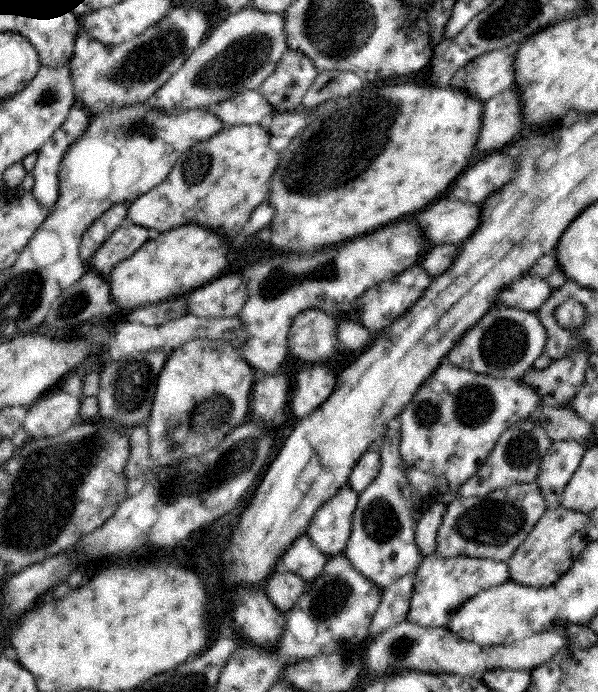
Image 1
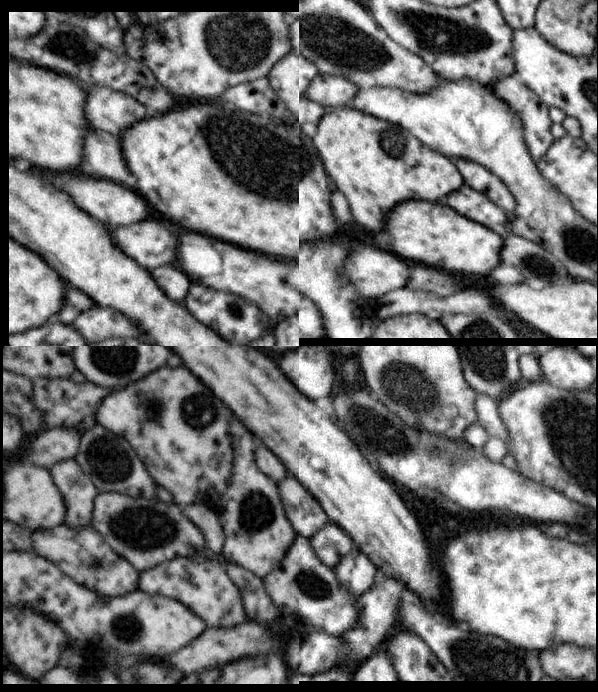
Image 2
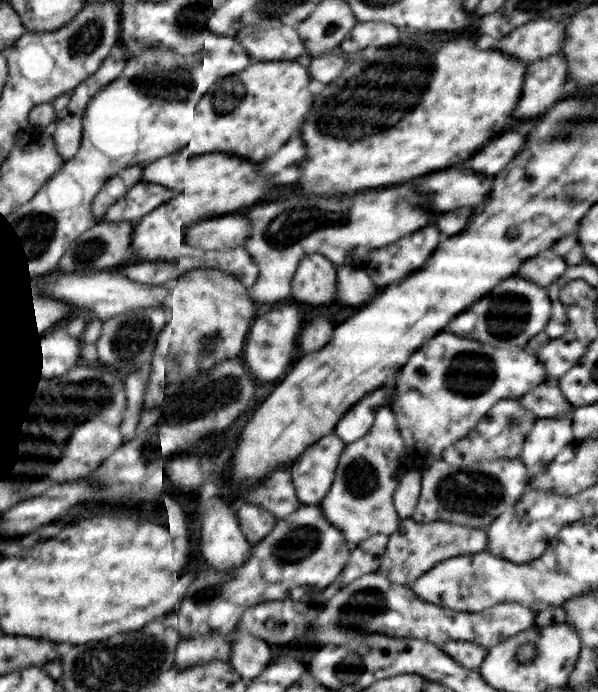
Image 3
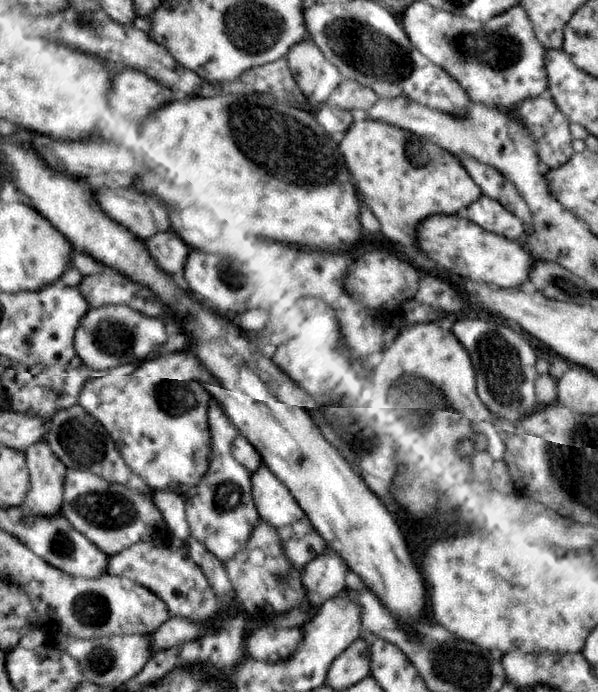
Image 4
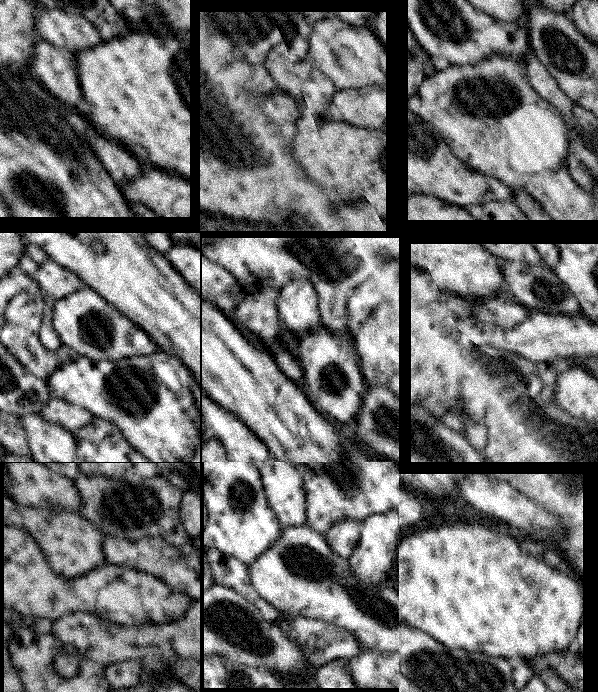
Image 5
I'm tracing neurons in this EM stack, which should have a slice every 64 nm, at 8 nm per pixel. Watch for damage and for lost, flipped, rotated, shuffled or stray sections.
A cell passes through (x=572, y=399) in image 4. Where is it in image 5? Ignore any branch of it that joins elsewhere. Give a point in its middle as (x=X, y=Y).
(x=577, y=393)

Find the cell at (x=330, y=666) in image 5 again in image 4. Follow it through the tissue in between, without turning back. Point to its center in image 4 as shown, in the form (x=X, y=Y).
(x=349, y=667)

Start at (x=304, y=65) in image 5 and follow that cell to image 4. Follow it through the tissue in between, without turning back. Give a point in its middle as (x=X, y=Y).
(x=315, y=78)

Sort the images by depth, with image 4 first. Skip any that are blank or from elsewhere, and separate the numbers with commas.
4, 2, 1, 3, 5

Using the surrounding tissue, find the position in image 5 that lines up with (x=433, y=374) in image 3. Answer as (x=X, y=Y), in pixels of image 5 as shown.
(x=167, y=391)

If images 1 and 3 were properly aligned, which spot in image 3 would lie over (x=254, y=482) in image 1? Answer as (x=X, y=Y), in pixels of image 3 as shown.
(x=242, y=419)

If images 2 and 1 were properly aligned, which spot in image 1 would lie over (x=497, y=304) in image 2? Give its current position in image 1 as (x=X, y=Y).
(x=113, y=343)

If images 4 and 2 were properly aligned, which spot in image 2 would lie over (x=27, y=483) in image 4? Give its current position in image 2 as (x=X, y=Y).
(x=56, y=504)

